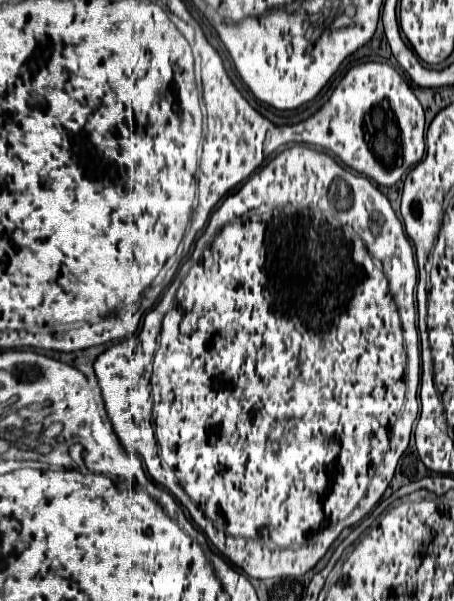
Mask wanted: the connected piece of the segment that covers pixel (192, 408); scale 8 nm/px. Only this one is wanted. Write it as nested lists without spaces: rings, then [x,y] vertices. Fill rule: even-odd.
[[[297,144],[277,154],[237,192],[223,200],[223,204],[209,218],[205,232],[195,242],[195,250],[185,266],[189,268],[185,268],[183,278],[175,278],[175,284],[171,282],[161,302],[145,316],[143,328],[133,338],[121,340],[97,356],[93,366],[107,414],[123,448],[143,458],[151,478],[179,500],[180,505],[188,510],[191,520],[207,534],[207,538],[225,558],[257,580],[297,579],[307,574],[325,556],[343,528],[351,526],[351,522],[359,522],[371,512],[387,490],[399,459],[409,445],[412,427],[419,414],[421,380],[414,304],[417,264],[411,242],[387,196],[369,178],[339,166],[339,162],[324,151]],[[359,502],[363,502],[361,514],[355,518],[353,510],[359,506]]]

